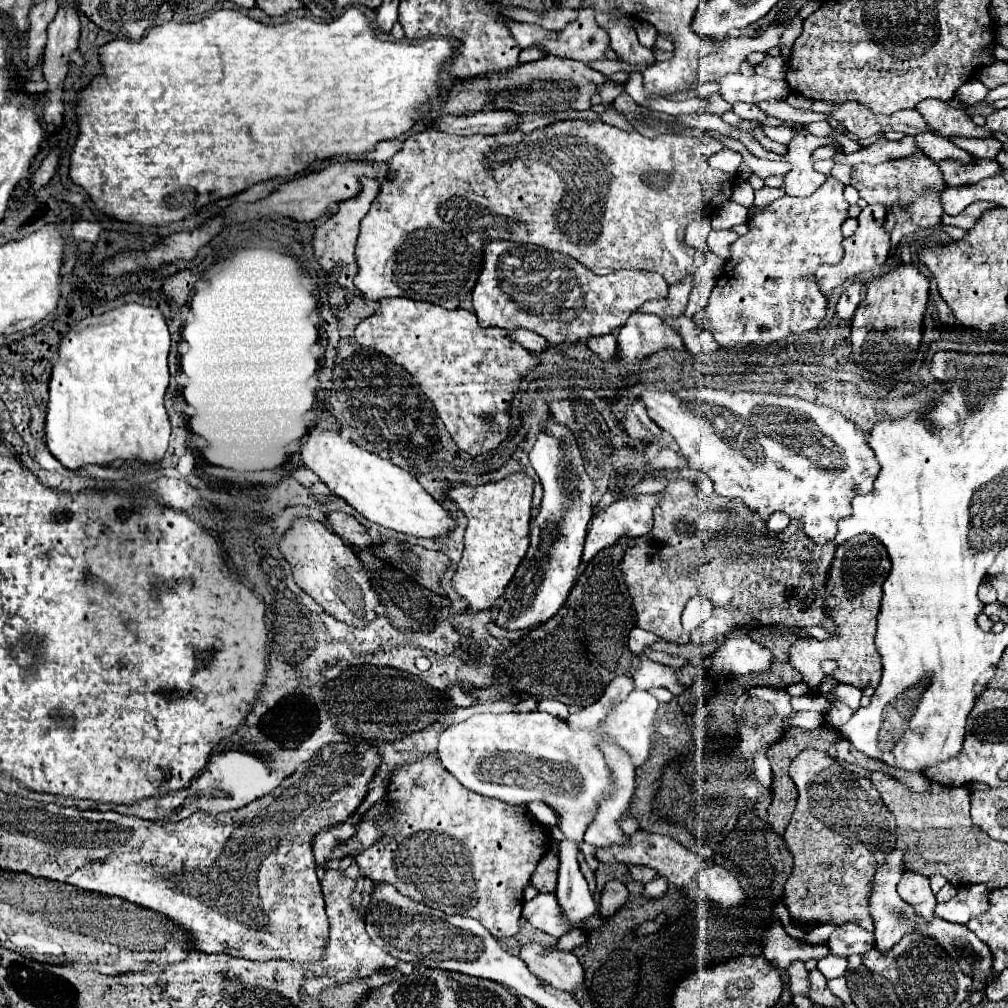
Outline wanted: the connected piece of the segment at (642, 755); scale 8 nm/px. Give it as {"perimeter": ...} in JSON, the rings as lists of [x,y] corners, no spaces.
{"perimeter":[[[633,691],[627,701],[613,707],[601,725],[625,751],[629,751],[633,765],[647,761],[655,739],[655,711],[659,701],[649,691]]]}

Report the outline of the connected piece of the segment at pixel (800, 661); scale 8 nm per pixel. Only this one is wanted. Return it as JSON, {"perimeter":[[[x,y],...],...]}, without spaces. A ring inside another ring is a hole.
{"perimeter":[[[857,535],[835,551],[833,565],[829,567],[827,591],[823,599],[825,611],[835,621],[837,629],[827,641],[801,639],[789,649],[789,663],[803,675],[807,693],[817,695],[821,683],[831,677],[837,683],[849,683],[857,689],[877,687],[881,679],[881,657],[875,649],[875,627],[881,605],[881,583],[889,573],[889,557],[885,547],[869,535]]]}

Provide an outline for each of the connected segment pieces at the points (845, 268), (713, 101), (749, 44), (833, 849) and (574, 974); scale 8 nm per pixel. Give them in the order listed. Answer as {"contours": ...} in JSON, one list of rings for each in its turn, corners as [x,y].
{"contours":[[[[867,205],[861,215],[859,215],[859,229],[853,237],[845,239],[843,241],[843,249],[845,249],[845,255],[841,259],[839,265],[821,265],[817,269],[817,287],[823,295],[831,295],[831,291],[835,287],[839,287],[841,283],[847,283],[847,281],[855,281],[859,275],[865,275],[865,273],[871,273],[875,271],[877,267],[885,265],[885,261],[889,259],[889,249],[891,249],[891,243],[889,243],[889,235],[883,227],[883,221],[885,221],[885,207],[881,205]]],[[[719,93],[711,95],[707,101],[709,101],[709,103],[707,103],[705,113],[711,113],[711,115],[723,115],[723,113],[727,113],[727,111],[731,109],[731,105],[729,105],[727,101],[723,101]]],[[[769,27],[763,35],[759,35],[759,37],[723,37],[721,41],[717,41],[717,47],[719,47],[719,51],[717,53],[711,53],[711,55],[707,55],[707,57],[703,57],[701,61],[699,61],[699,69],[697,69],[697,73],[693,75],[693,79],[687,83],[687,85],[691,85],[693,81],[715,81],[715,79],[719,79],[721,75],[727,75],[727,73],[739,73],[739,63],[749,55],[749,53],[753,53],[753,51],[769,51],[771,47],[777,47],[779,45],[779,37],[781,37],[781,33],[785,31],[785,27]]],[[[807,749],[801,751],[791,767],[789,775],[797,785],[799,799],[791,823],[785,831],[785,843],[795,857],[795,867],[785,883],[783,903],[789,911],[793,925],[799,931],[817,927],[821,923],[841,925],[845,921],[857,923],[865,931],[873,931],[873,921],[869,917],[869,895],[871,895],[871,879],[887,853],[895,847],[895,819],[893,813],[881,801],[877,789],[871,787],[869,779],[841,771],[839,763],[831,759],[827,752]]],[[[525,945],[519,949],[519,957],[525,961],[529,971],[537,975],[537,979],[549,983],[555,989],[567,991],[573,999],[577,997],[579,989],[587,989],[583,967],[569,951],[547,951],[541,945]]]]}

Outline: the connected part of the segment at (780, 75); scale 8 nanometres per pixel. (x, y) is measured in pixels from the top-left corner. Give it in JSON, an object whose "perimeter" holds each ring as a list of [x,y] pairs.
{"perimeter":[[[765,57],[761,65],[755,65],[755,73],[769,79],[785,79],[785,71],[789,71],[789,63],[783,57]]]}

